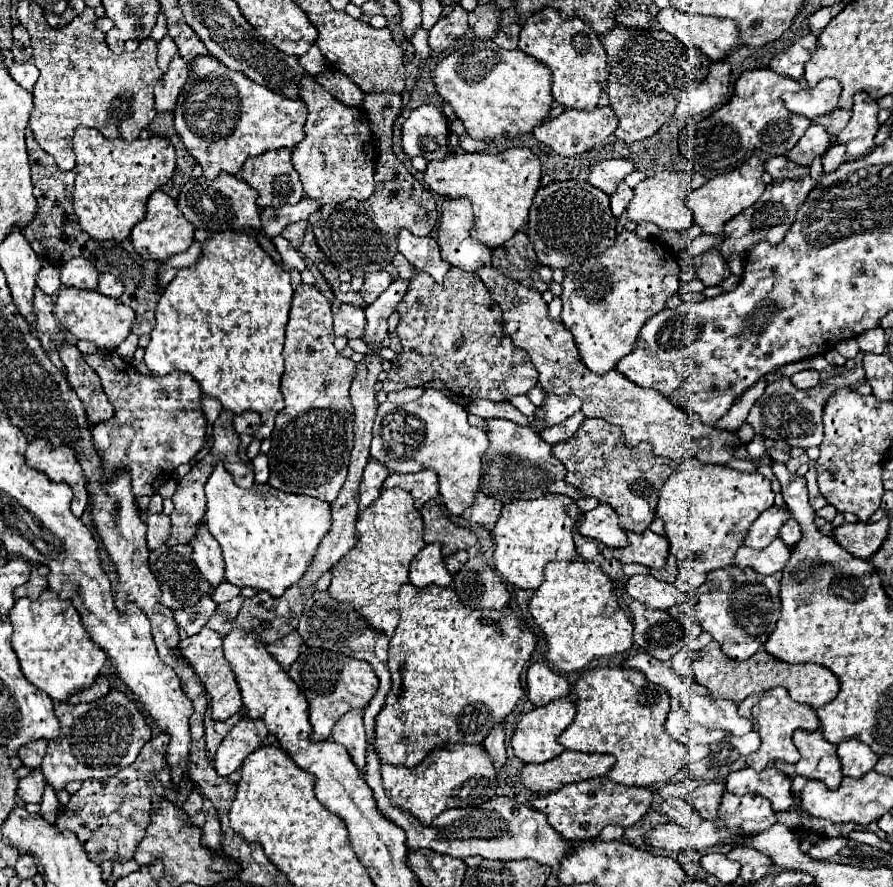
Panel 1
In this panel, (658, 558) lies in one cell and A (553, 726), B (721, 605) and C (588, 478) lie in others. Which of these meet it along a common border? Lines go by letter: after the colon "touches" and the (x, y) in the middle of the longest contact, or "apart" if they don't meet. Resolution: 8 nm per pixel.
A: apart
B: apart
C: touches (637, 532)

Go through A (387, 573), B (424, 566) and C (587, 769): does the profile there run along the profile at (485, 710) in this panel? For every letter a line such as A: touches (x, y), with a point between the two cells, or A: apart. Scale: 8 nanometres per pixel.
A: touches (397, 606)
B: touches (428, 584)
C: apart

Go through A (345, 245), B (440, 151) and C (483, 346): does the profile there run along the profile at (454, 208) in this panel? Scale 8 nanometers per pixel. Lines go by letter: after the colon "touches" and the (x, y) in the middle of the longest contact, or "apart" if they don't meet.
A: touches (438, 220)
B: apart
C: touches (464, 270)

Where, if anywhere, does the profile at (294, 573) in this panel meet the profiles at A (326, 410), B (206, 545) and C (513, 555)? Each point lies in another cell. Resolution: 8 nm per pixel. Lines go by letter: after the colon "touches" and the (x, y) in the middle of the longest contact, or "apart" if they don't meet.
A: touches (298, 493)
B: touches (219, 547)
C: apart

